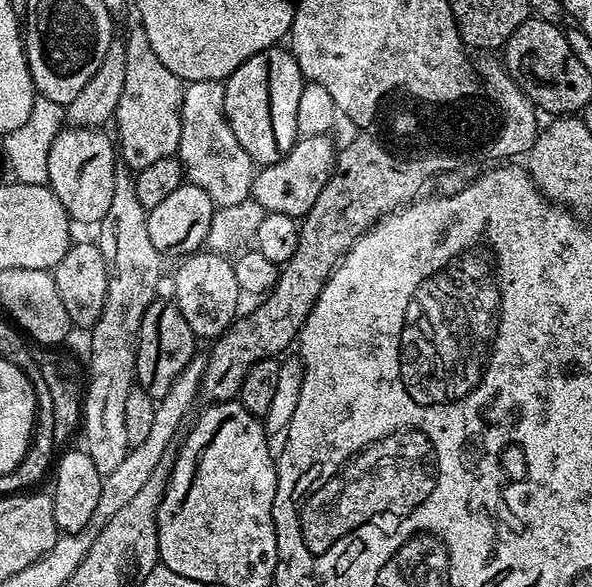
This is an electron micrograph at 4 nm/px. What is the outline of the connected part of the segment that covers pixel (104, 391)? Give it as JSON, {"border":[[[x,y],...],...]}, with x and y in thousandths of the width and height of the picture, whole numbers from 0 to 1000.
{"border":[[[213,283],[196,284],[194,302],[191,303],[191,344],[184,349],[184,358],[177,363],[177,371],[164,385],[164,414],[171,433],[177,433],[177,453],[184,460],[184,494],[177,508],[177,521],[171,528],[171,542],[164,542],[160,557],[152,560],[150,572],[154,572],[154,627],[150,620],[150,639],[144,647],[144,673],[137,690],[137,744],[140,743],[140,756],[137,756],[139,768],[150,773],[150,780],[157,780],[157,794],[164,794],[167,809],[172,813],[191,807],[191,801],[198,801],[203,787],[211,787],[218,758],[211,739],[211,685],[216,683],[218,668],[221,661],[230,659],[231,649],[228,646],[228,618],[231,617],[231,589],[235,588],[235,564],[238,562],[238,542],[245,542],[245,528],[265,508],[265,474],[277,468],[279,457],[275,457],[277,445],[269,434],[265,419],[258,419],[258,411],[252,405],[252,378],[248,376],[250,356],[238,351],[238,344],[231,344],[231,317],[228,315],[228,303],[223,288]]]}

